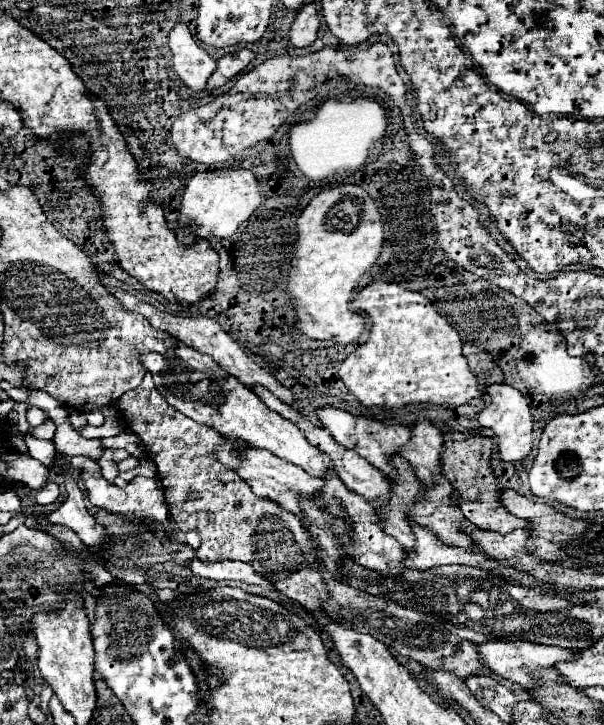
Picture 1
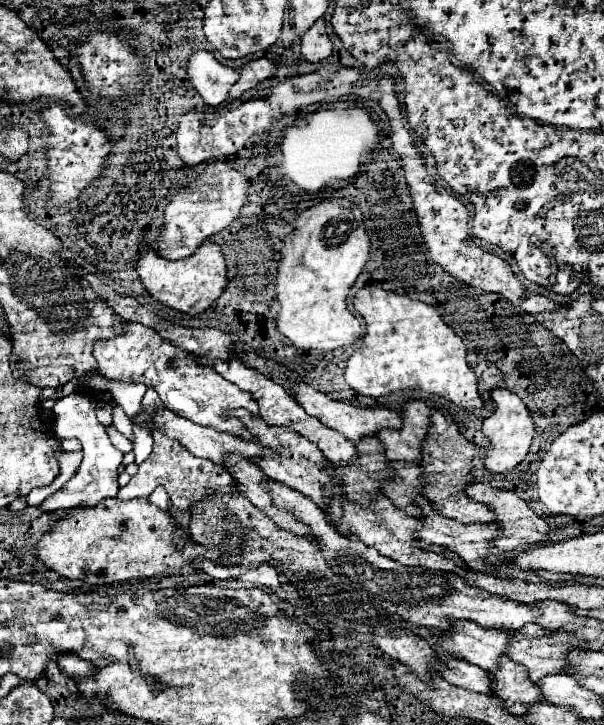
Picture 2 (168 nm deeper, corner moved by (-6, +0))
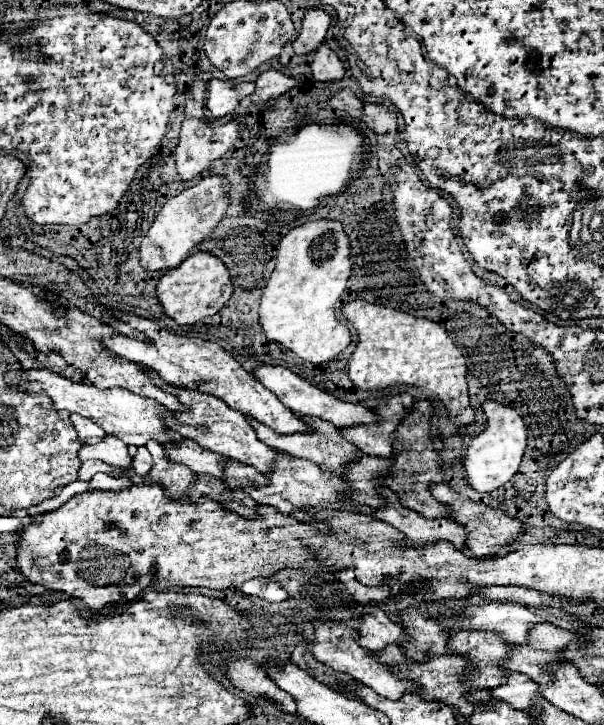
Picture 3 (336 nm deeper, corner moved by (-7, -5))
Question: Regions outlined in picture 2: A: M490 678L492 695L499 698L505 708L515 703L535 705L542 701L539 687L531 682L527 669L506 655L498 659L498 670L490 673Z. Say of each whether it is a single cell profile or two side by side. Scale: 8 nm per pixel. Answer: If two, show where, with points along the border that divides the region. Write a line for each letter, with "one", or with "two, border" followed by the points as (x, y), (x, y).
A: one

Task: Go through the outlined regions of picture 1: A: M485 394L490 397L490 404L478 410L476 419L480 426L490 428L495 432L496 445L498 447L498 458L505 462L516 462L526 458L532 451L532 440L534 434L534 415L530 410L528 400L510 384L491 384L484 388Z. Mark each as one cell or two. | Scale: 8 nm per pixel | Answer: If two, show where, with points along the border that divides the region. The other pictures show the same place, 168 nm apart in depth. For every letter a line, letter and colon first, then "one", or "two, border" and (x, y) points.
A: one

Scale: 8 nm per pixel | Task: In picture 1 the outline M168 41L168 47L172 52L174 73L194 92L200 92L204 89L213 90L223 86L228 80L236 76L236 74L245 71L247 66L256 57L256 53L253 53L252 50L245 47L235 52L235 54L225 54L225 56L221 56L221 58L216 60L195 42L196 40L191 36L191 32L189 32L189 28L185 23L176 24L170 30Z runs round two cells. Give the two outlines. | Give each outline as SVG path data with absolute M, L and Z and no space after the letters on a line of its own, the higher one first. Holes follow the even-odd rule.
M185 23L176 24L170 30L168 41L174 73L192 91L206 89L209 76L216 70L216 59L195 42Z
M248 47L238 50L235 54L221 56L221 58L216 60L216 70L213 71L206 82L206 90L213 90L223 86L236 74L245 71L255 57L256 53L253 53Z

